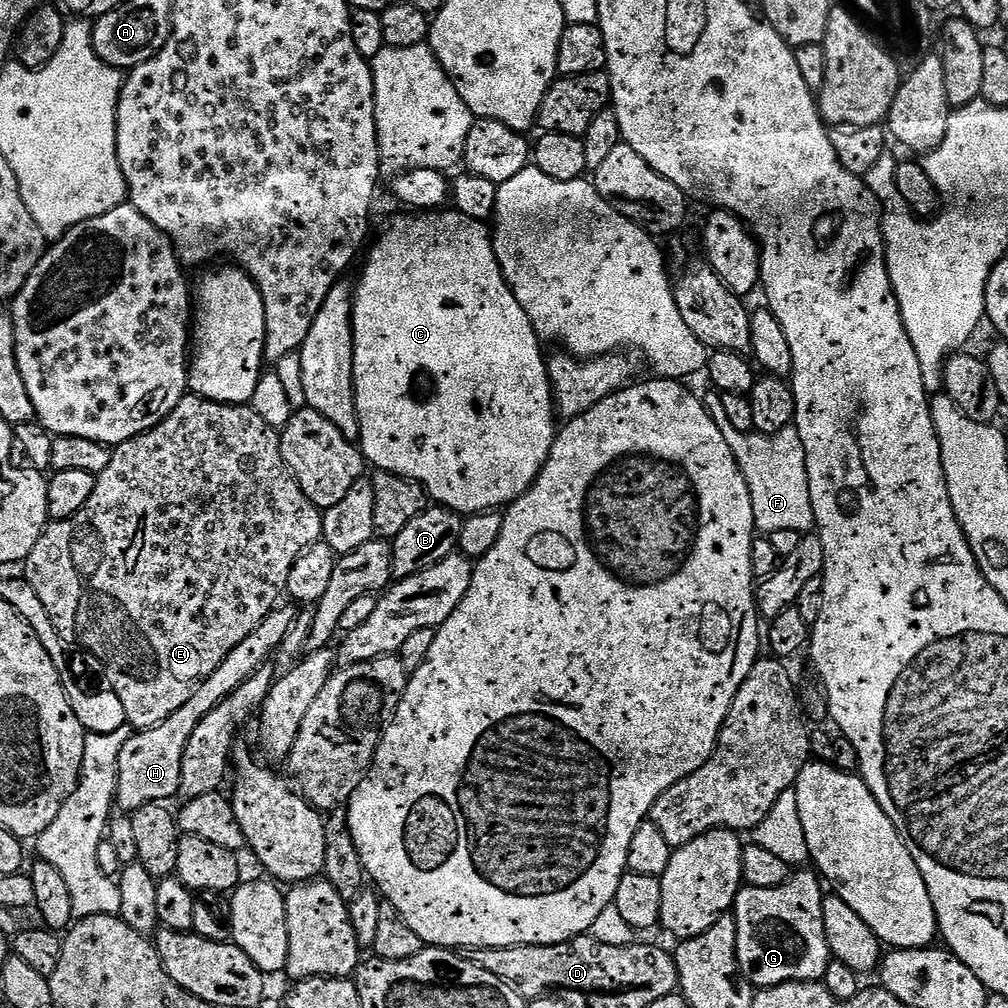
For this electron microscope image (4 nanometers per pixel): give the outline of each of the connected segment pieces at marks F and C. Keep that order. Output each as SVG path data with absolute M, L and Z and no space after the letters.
M712 388L707 391L706 394L703 393L701 400L706 405L710 418L714 418L714 426L722 430L726 446L730 446L730 454L734 454L746 478L746 486L750 486L750 502L753 503L757 531L767 536L771 536L776 530L798 530L802 534L809 533L816 519L814 506L810 502L806 454L796 427L784 428L773 436L763 436L761 432L755 430L750 432L734 430L734 426L730 426L730 417L722 406L720 393Z
M437 210L400 216L380 236L372 248L360 285L354 288L352 301L352 329L354 330L354 386L356 409L360 423L358 447L365 461L373 469L392 472L407 480L414 480L426 489L437 505L453 508L461 514L490 512L503 509L528 491L548 461L550 450L556 441L558 413L552 399L552 383L548 377L546 352L543 352L540 335L534 330L526 310L518 302L508 279L496 257L492 245L493 233L489 225L468 218L457 210Z

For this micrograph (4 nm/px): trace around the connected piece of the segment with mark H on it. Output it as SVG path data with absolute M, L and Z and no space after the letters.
M277 607L260 623L258 630L254 630L254 634L238 642L238 646L234 646L234 650L222 658L222 666L218 666L210 678L200 683L186 706L178 706L178 710L174 710L166 722L137 731L126 742L126 746L122 746L122 754L118 754L116 804L123 811L131 814L147 804L171 801L171 796L175 797L179 793L182 753L186 750L186 742L190 742L190 734L194 734L194 726L198 726L198 722L202 722L202 718L206 718L206 714L210 714L218 702L234 694L234 690L238 690L238 686L242 686L242 682L246 682L263 664L269 663L273 659L271 656L275 657L279 653L282 638L286 638L286 630L290 630L298 615L295 607L284 607Z

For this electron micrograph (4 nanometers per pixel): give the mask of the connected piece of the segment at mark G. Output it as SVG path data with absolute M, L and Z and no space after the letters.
M800 870L789 875L788 881L782 886L773 888L741 887L736 896L734 915L738 926L738 966L740 973L751 982L753 989L773 988L779 984L790 982L823 981L828 964L833 960L833 954L828 949L826 934L822 926L822 906L826 895L825 889L820 889L822 880L815 871Z

